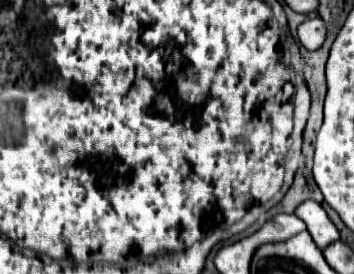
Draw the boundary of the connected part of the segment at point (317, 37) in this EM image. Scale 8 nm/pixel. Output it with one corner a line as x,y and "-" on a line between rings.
319,16
305,20
305,22
299,26
297,34
299,34
299,42
301,42
307,50
319,50
319,48
323,46
325,38
327,38
325,24
323,24
323,20
319,20

